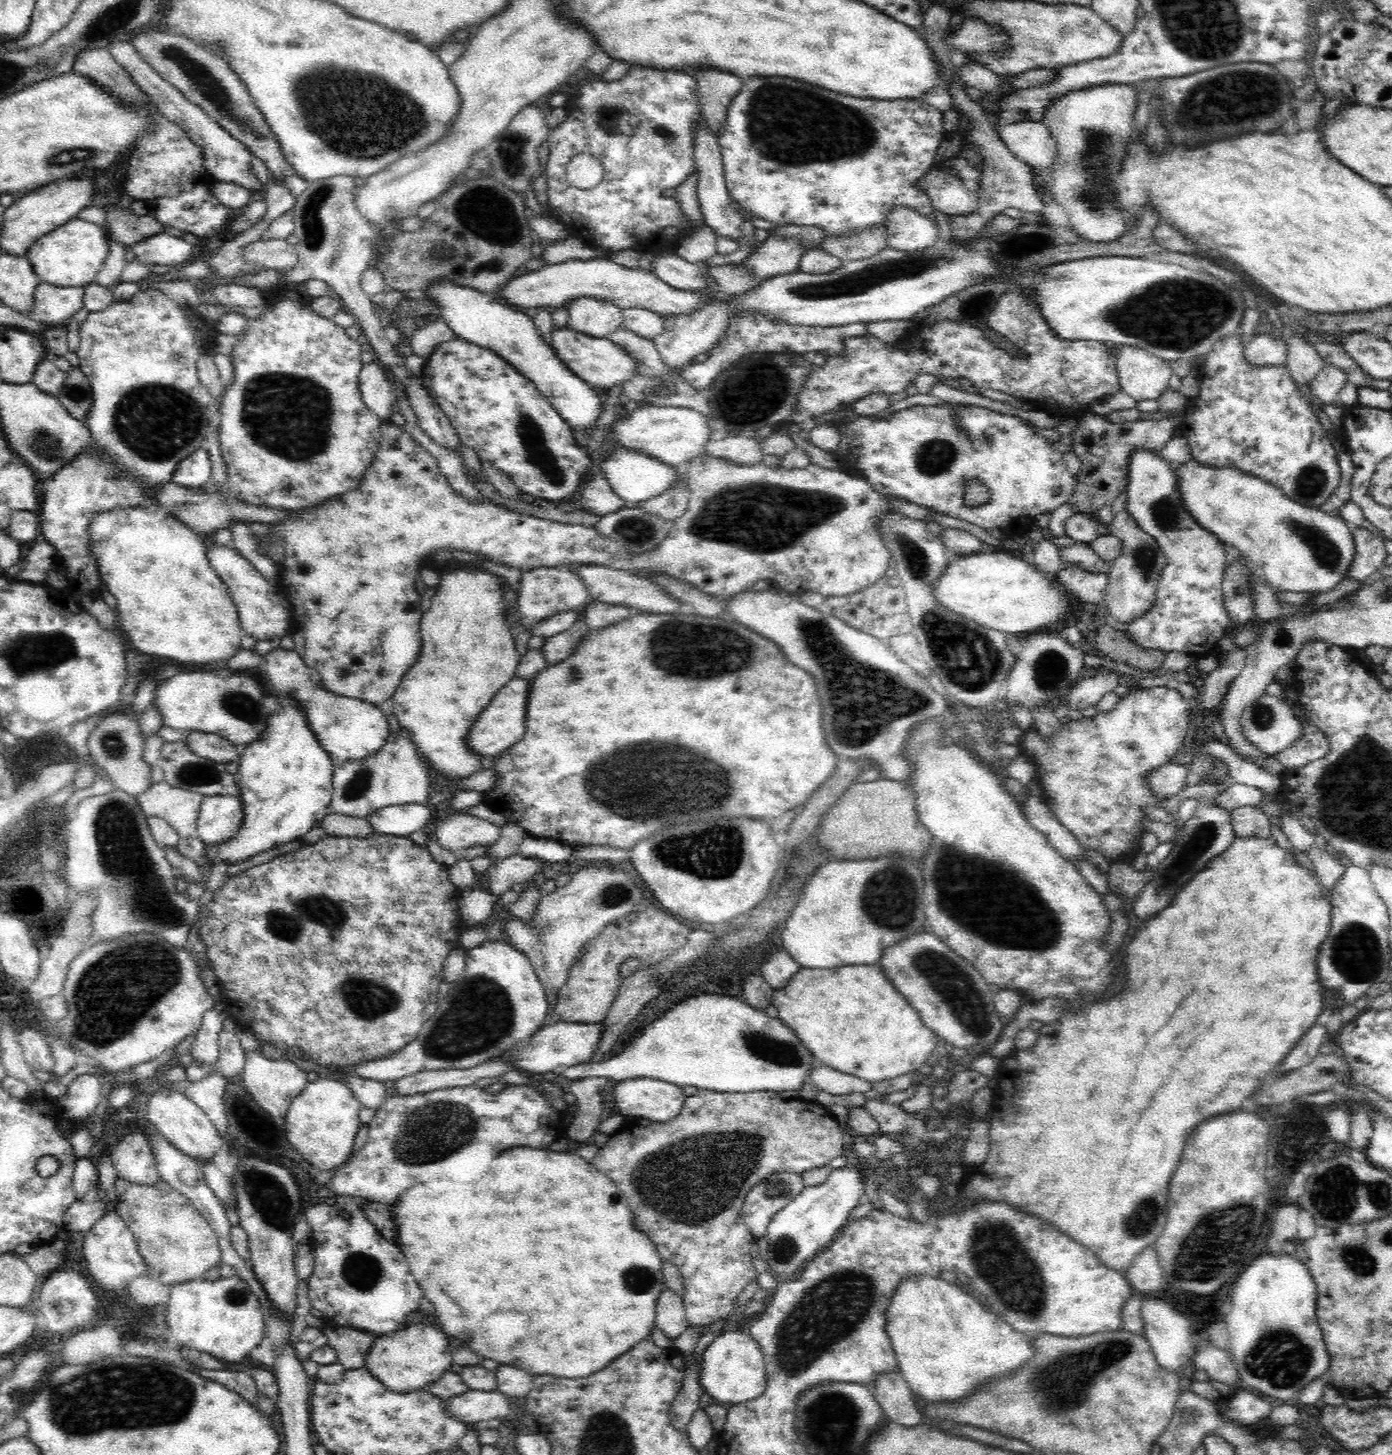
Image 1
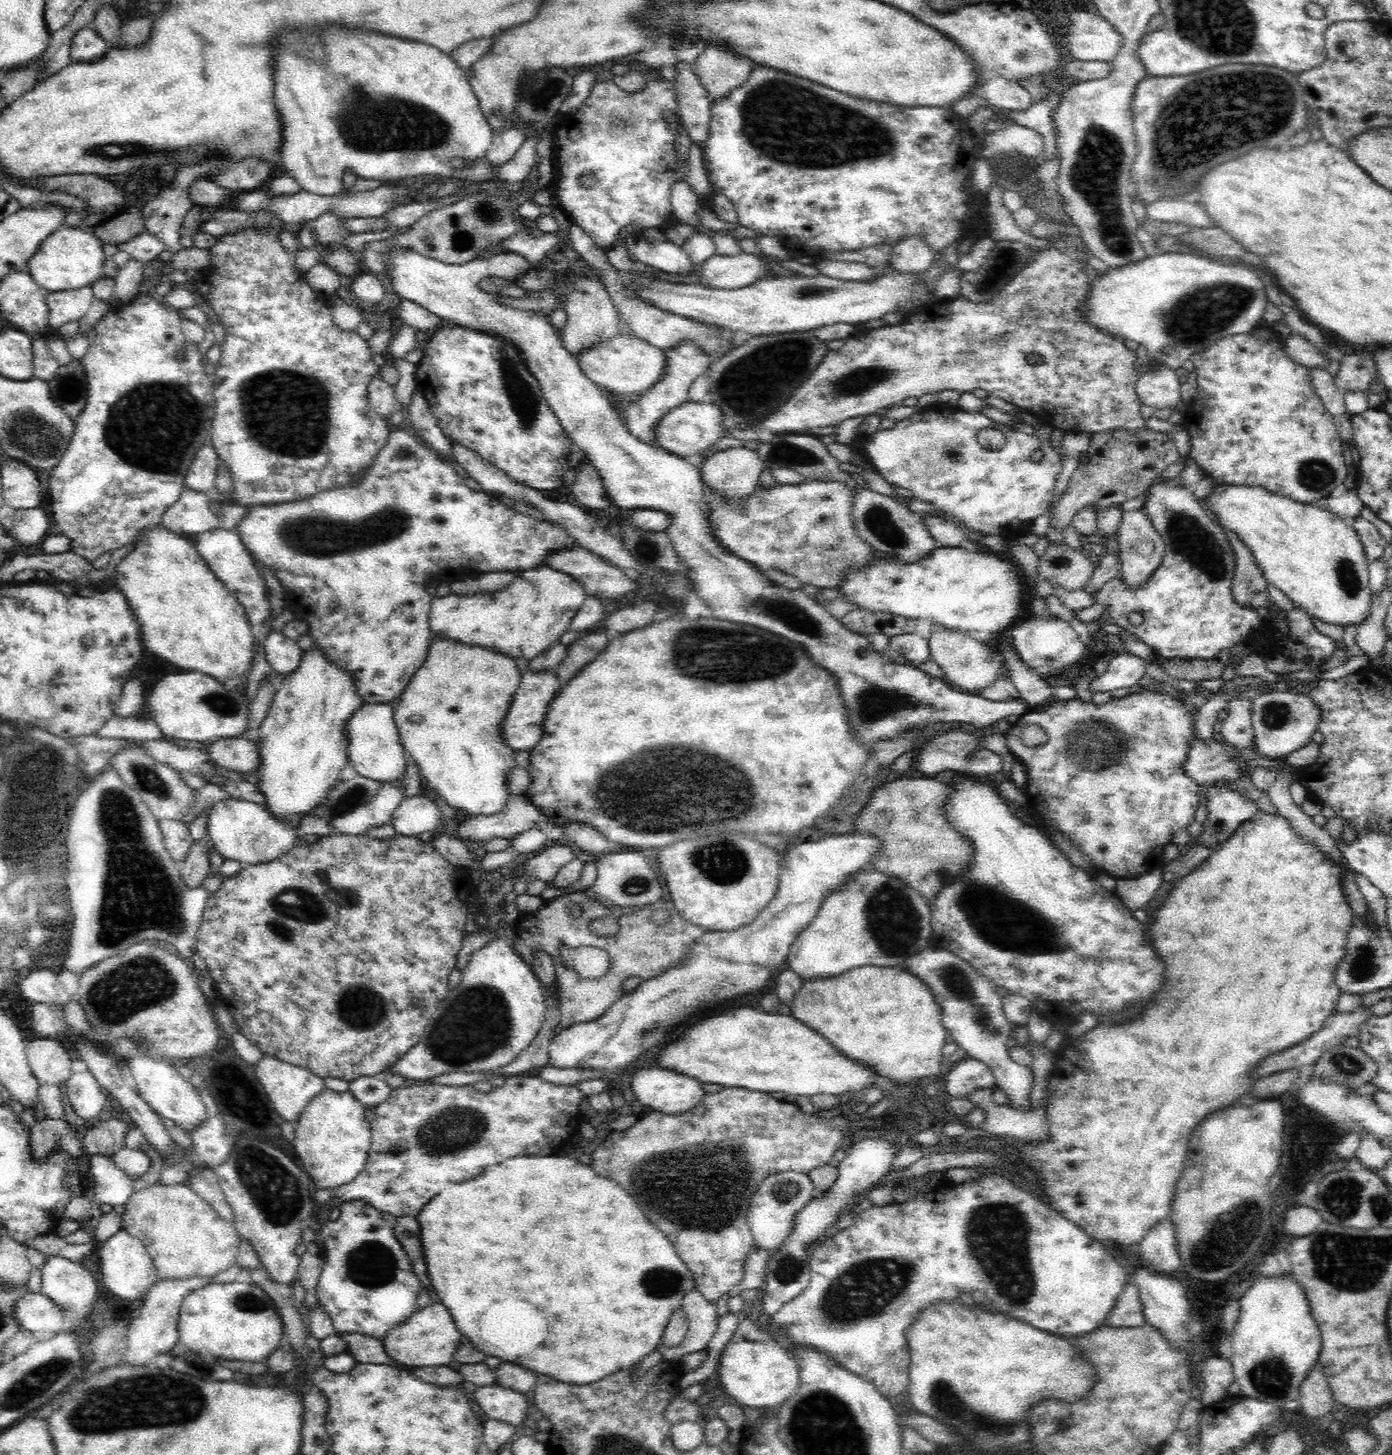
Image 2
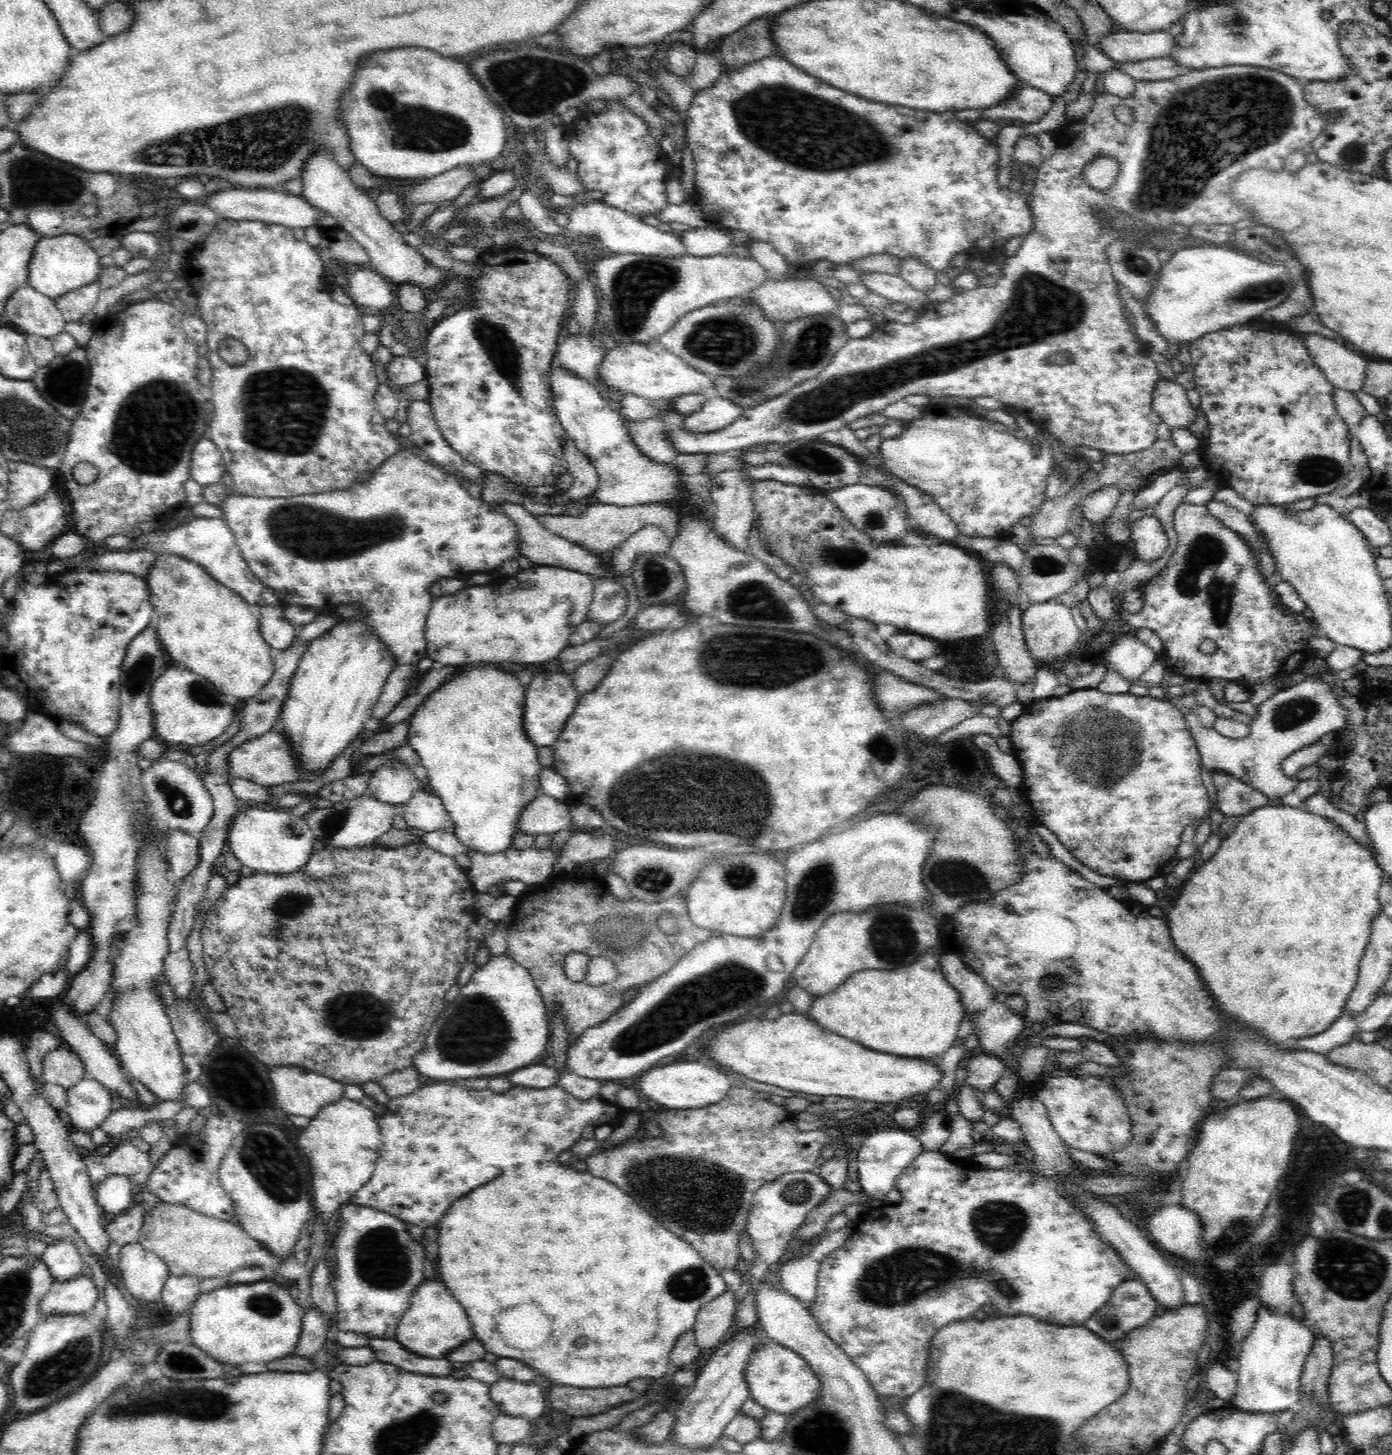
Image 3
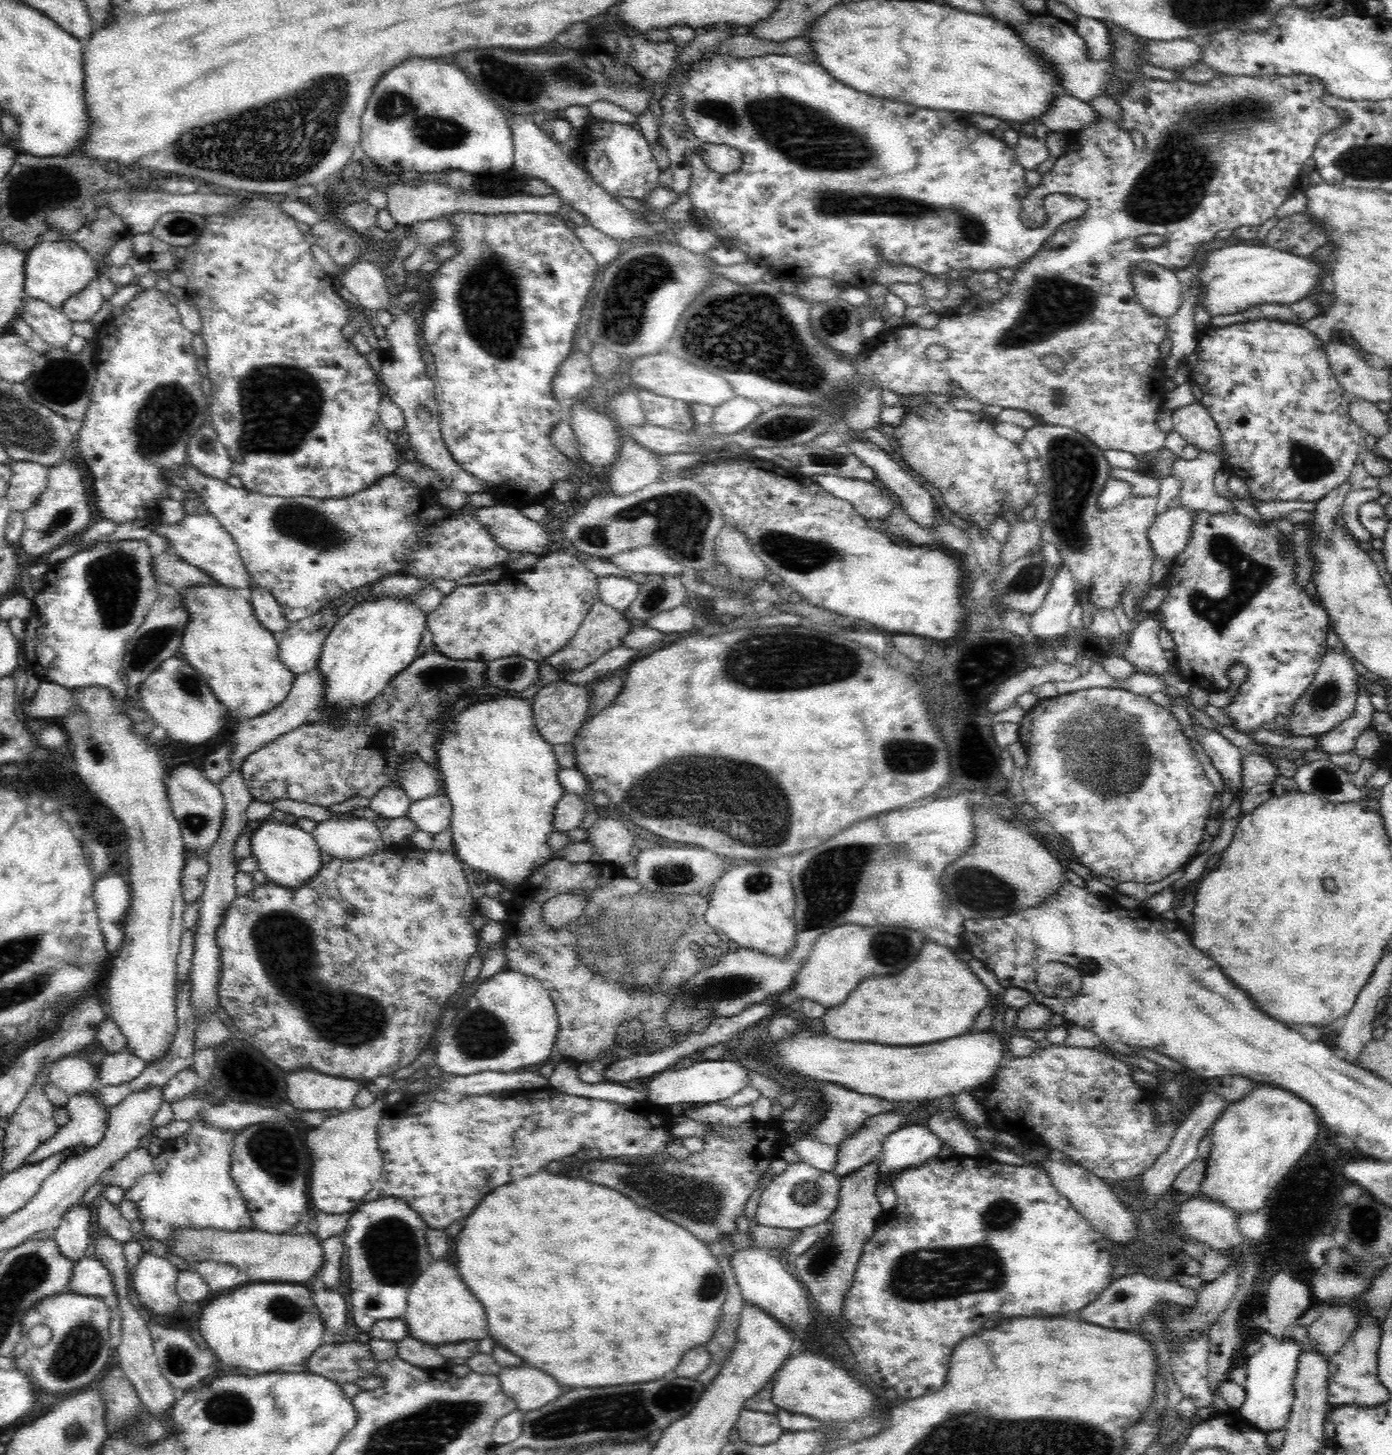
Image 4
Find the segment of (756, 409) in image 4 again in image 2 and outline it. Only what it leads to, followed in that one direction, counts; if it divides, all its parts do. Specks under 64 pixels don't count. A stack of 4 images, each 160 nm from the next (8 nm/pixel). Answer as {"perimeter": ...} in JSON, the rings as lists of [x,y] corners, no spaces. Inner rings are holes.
{"perimeter":[[[686,401],[678,408],[672,408],[658,422],[658,426],[656,426],[656,443],[670,454],[683,459],[686,456],[712,455],[711,446],[725,434],[722,422],[724,422],[724,413],[716,404],[703,401]]]}

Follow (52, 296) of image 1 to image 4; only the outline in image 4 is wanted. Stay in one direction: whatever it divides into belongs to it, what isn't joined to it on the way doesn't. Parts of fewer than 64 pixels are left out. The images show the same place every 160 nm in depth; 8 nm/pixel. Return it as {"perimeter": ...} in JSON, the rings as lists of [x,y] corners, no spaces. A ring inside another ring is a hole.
{"perimeter":[[[94,279],[78,294],[71,296],[61,309],[63,314],[66,314],[74,323],[90,323],[93,316],[100,310],[102,302],[104,302],[104,296],[100,290],[100,284],[97,279]]]}

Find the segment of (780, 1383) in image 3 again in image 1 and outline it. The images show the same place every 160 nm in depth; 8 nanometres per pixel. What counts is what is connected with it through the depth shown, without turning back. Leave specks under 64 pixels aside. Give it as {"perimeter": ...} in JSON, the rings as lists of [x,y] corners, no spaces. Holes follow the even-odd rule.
{"perimeter":[[[726,1331],[716,1338],[703,1352],[701,1374],[698,1378],[702,1390],[717,1402],[738,1405],[762,1396],[766,1392],[766,1363],[761,1347],[750,1337],[740,1331]]]}

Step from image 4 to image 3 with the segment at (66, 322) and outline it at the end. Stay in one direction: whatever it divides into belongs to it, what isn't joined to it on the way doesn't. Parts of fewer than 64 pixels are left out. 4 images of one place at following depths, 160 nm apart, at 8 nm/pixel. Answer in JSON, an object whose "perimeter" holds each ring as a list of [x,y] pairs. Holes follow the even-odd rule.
{"perimeter":[[[22,286],[18,288],[8,300],[6,300],[6,306],[4,306],[4,316],[10,318],[10,322],[14,324],[14,328],[21,329],[25,335],[37,335],[38,337],[54,338],[63,334],[64,327],[66,326],[66,320],[62,317],[60,309],[56,306],[56,303],[51,298],[40,294],[35,288],[28,286]]]}

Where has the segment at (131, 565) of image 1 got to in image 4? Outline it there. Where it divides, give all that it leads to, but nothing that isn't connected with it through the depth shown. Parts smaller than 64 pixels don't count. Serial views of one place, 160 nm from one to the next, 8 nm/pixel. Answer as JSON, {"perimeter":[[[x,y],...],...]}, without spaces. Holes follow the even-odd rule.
{"perimeter":[[[222,585],[190,586],[182,594],[190,622],[179,656],[202,674],[224,710],[242,723],[278,706],[290,694],[297,676],[280,659],[277,636],[258,620],[252,603]]]}

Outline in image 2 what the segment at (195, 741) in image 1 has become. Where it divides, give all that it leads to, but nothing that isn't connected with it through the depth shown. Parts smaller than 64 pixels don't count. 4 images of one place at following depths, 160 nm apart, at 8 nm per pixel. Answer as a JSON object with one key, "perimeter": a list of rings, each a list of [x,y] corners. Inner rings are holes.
{"perimeter":[[[238,736],[214,739],[211,743],[206,753],[219,769],[234,771],[248,778],[258,772],[260,747],[256,741]]]}

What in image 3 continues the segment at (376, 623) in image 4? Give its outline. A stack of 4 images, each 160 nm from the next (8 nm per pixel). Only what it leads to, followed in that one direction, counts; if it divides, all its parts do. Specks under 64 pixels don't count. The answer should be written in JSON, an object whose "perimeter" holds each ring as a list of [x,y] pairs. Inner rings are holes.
{"perimeter":[[[362,619],[337,620],[327,632],[308,642],[304,656],[292,676],[288,696],[282,704],[277,726],[286,735],[292,751],[300,759],[300,767],[306,771],[326,771],[333,760],[346,748],[364,728],[364,722],[371,717],[374,704],[382,694],[386,678],[398,666],[394,653],[384,641],[374,635]]]}

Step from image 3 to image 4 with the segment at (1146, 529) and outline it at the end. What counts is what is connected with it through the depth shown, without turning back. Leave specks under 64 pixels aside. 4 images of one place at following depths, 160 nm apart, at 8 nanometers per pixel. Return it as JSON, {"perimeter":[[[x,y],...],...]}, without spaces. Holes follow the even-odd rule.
{"perimeter":[[[1171,505],[1167,511],[1154,518],[1148,528],[1148,539],[1156,556],[1160,556],[1166,567],[1172,568],[1178,554],[1186,550],[1192,536],[1194,513],[1181,505]]]}

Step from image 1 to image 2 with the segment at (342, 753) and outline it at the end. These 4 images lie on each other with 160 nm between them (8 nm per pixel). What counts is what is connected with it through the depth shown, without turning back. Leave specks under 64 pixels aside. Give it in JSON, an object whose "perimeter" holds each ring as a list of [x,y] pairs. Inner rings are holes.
{"perimeter":[[[273,630],[263,641],[266,659],[271,670],[281,676],[296,670],[300,666],[303,650],[296,641],[290,640],[281,630]],[[396,696],[390,703],[365,703],[356,714],[348,718],[348,769],[353,773],[384,784],[406,778],[408,760],[394,720],[394,708],[399,699]]]}

